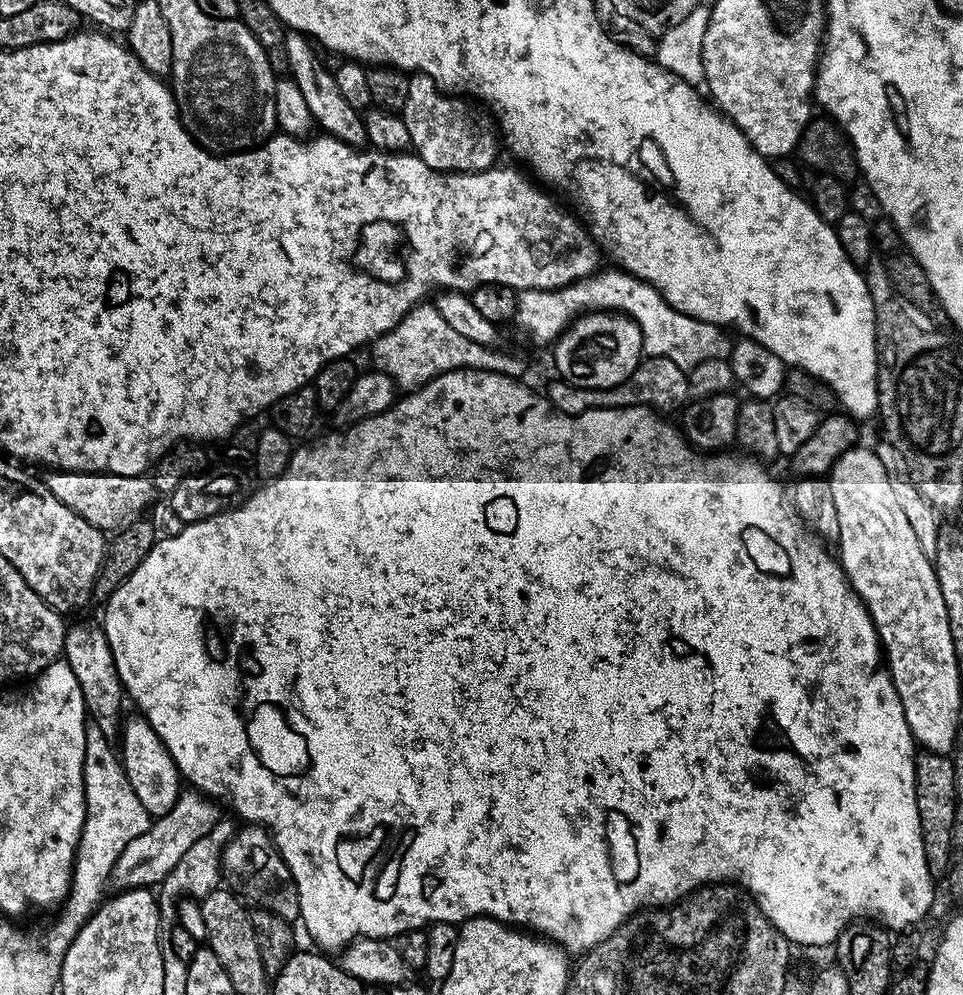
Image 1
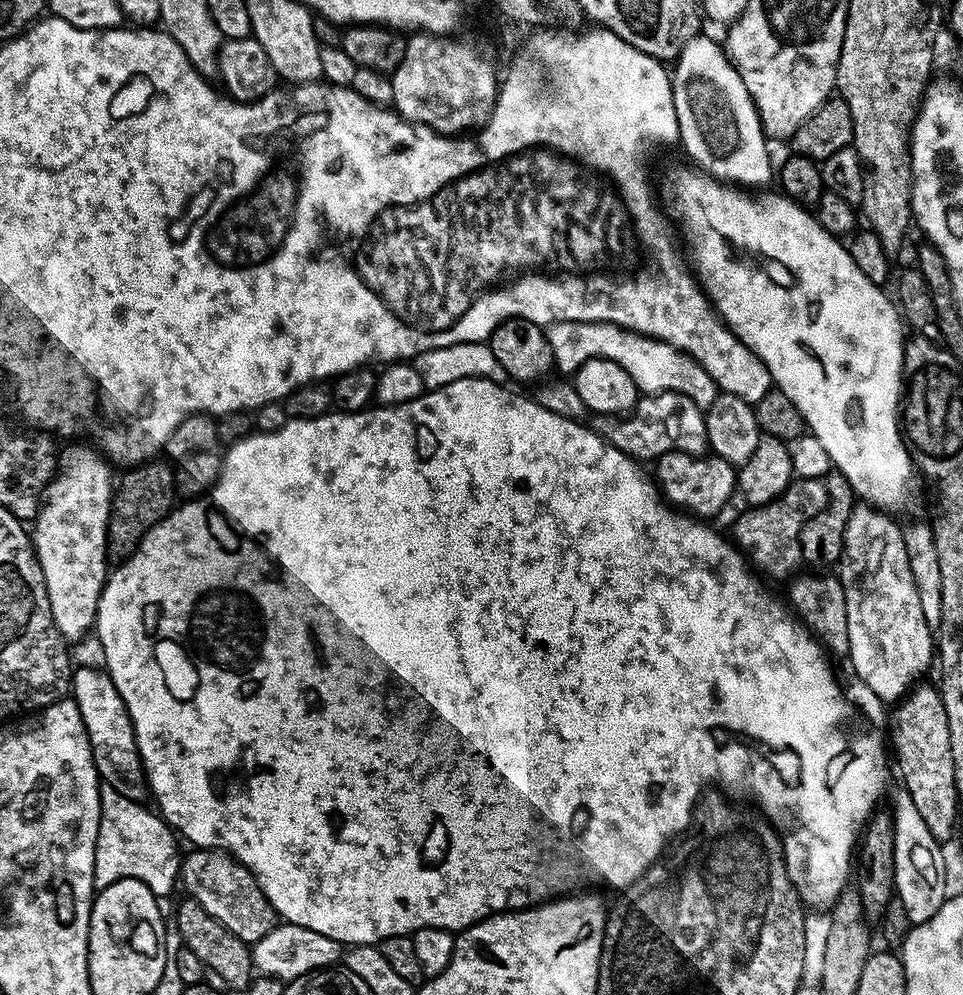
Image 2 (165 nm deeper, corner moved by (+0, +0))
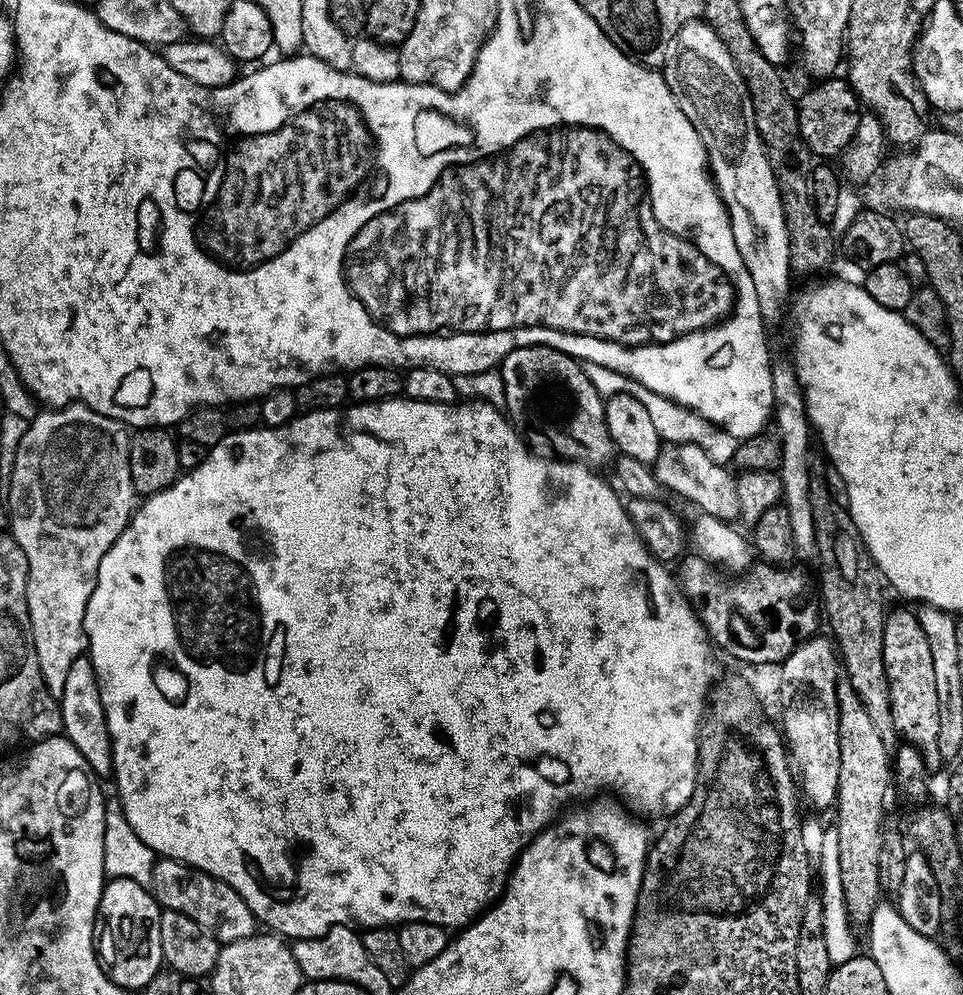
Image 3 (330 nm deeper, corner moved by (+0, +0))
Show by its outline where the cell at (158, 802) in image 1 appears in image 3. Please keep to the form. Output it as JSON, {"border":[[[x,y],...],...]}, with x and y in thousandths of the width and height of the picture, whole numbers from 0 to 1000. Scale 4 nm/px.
{"border":[[[90,658],[82,659],[77,669],[73,669],[73,681],[69,681],[69,689],[65,695],[61,696],[60,711],[66,727],[65,739],[70,740],[73,746],[77,746],[77,750],[81,750],[81,758],[89,762],[89,766],[101,781],[115,781],[116,743],[110,730],[110,718],[106,714],[106,702],[98,677],[98,669]]]}

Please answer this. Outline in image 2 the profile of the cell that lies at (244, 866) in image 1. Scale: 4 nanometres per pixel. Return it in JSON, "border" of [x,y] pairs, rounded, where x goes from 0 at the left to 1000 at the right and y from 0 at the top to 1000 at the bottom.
{"border":[[[206,852],[196,855],[190,861],[187,876],[186,887],[191,888],[194,899],[218,923],[231,927],[239,939],[243,939],[252,949],[259,951],[267,949],[280,935],[286,933],[289,928],[289,922],[280,907],[272,898],[264,878],[255,870],[251,870],[243,861],[235,856],[229,856],[223,852]]]}

